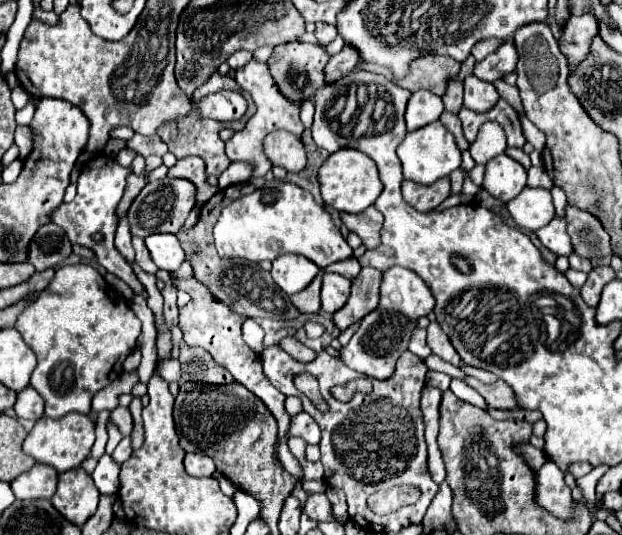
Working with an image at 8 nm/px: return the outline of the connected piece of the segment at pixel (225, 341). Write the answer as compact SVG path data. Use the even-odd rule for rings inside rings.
M185 261L185 263L181 265L181 269L175 273L175 277L179 277L179 279L175 281L177 289L183 289L183 291L187 291L187 293L191 295L191 301L189 301L185 307L181 307L181 313L179 313L179 327L181 327L181 331L183 331L183 341L185 341L187 345L199 345L199 347L203 347L203 349L215 359L215 363L219 363L221 367L225 367L225 369L233 375L235 381L239 381L241 385L245 385L251 393L255 393L255 395L267 405L267 409L273 413L273 417L277 419L277 425L279 425L279 439L281 439L281 445L279 445L279 461L281 461L281 465L285 467L287 473L291 473L293 477L299 479L299 483L303 483L303 469L301 469L299 461L295 461L295 457L289 453L287 441L285 441L285 433L287 433L287 429L289 429L289 413L287 413L285 407L283 407L285 395L279 393L279 391L267 381L267 377L265 377L265 373L263 373L263 367L261 367L261 361L259 361L259 355L253 353L253 351L245 345L245 341L243 341L243 337L241 337L241 327L243 327L243 321L245 321L247 317L235 313L235 311L233 311L229 305L225 305L223 301L217 301L215 295L209 291L209 287L207 287L207 285L201 285L201 283L199 283L195 277L191 277L191 275L193 275L193 267L189 261Z

